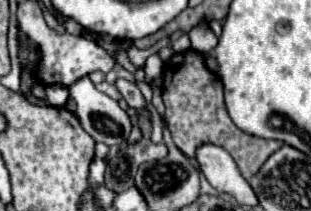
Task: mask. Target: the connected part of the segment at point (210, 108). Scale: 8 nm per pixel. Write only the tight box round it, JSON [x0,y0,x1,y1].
[162,50,284,180]

